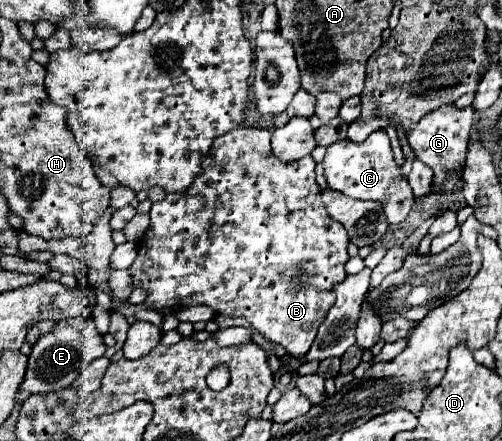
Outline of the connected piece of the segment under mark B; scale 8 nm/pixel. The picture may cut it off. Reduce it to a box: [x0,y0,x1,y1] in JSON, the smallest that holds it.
[130,127,348,357]

